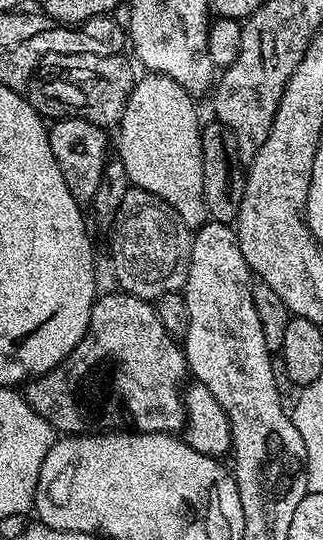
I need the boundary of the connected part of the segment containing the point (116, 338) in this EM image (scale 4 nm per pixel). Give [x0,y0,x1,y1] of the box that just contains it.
[23,292,187,436]

